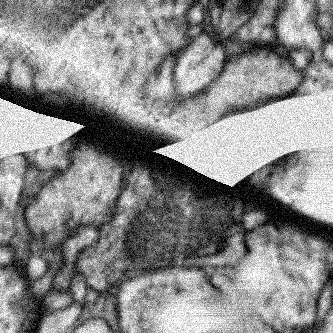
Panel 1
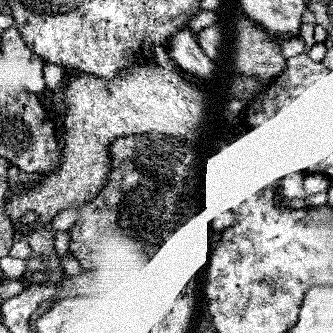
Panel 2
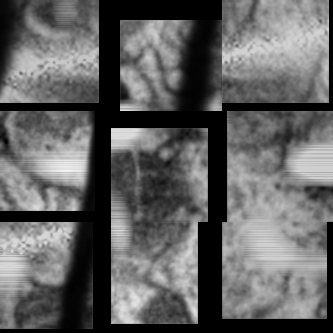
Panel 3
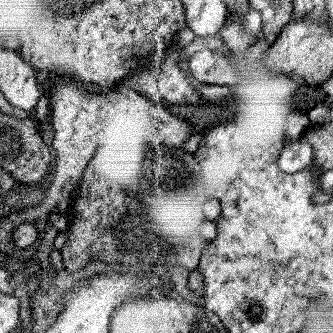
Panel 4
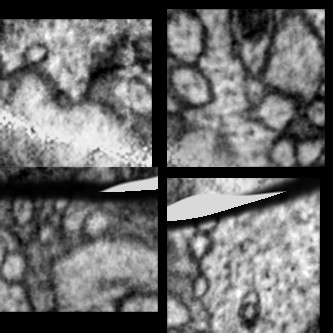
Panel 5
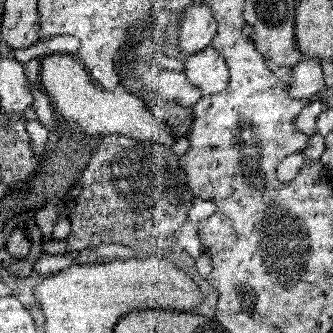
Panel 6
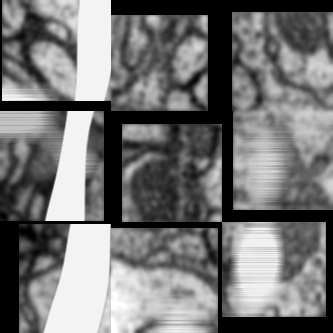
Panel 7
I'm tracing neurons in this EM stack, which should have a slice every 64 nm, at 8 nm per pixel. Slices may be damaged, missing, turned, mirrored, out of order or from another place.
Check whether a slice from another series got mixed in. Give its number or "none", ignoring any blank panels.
none

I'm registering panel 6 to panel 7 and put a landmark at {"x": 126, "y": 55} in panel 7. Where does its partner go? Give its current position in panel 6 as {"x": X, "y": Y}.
{"x": 124, "y": 37}

